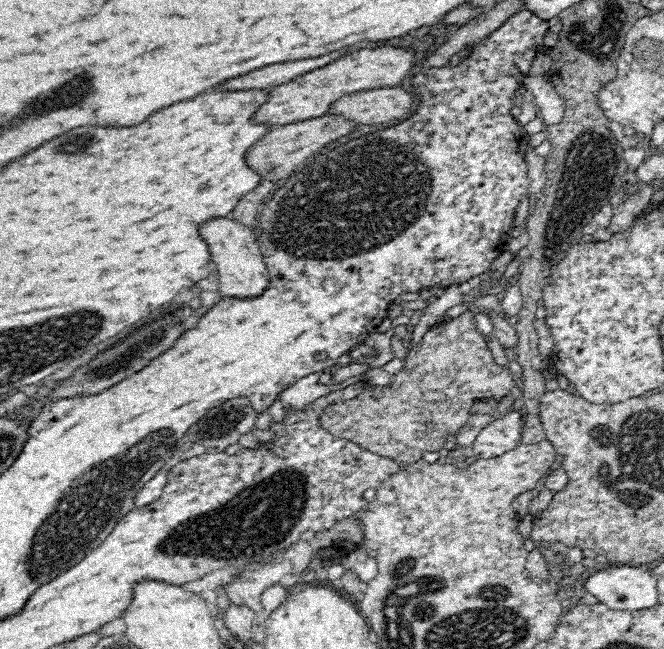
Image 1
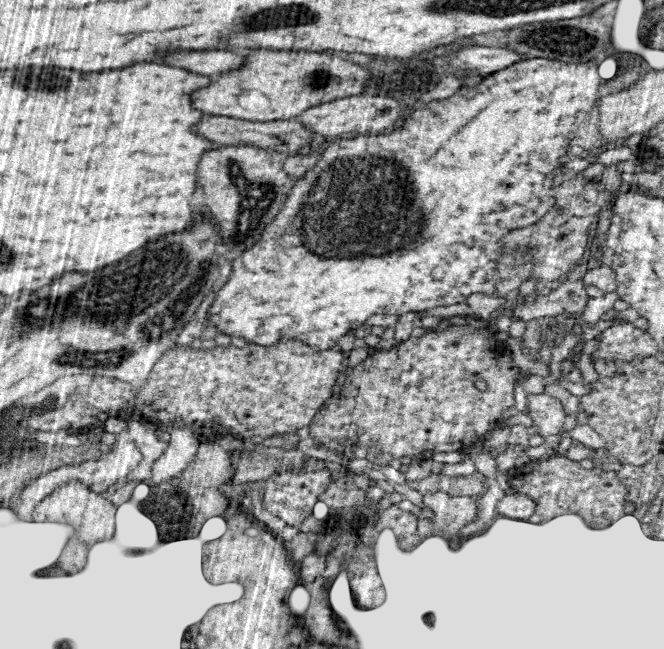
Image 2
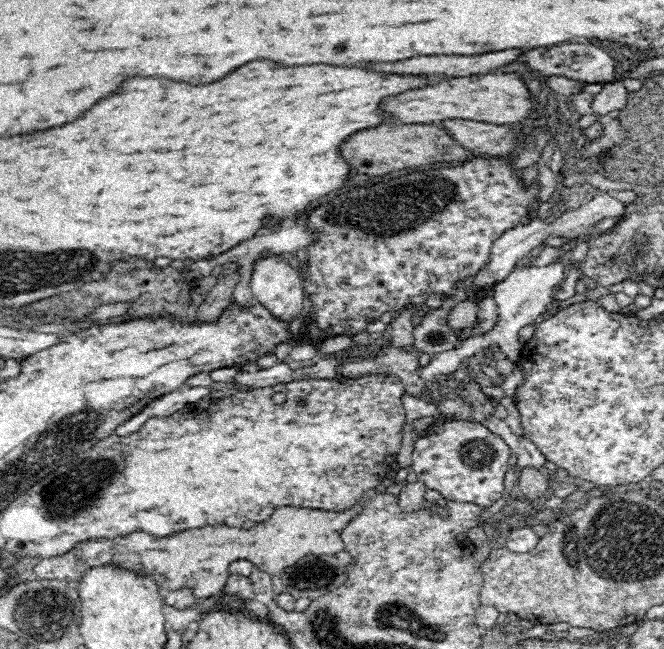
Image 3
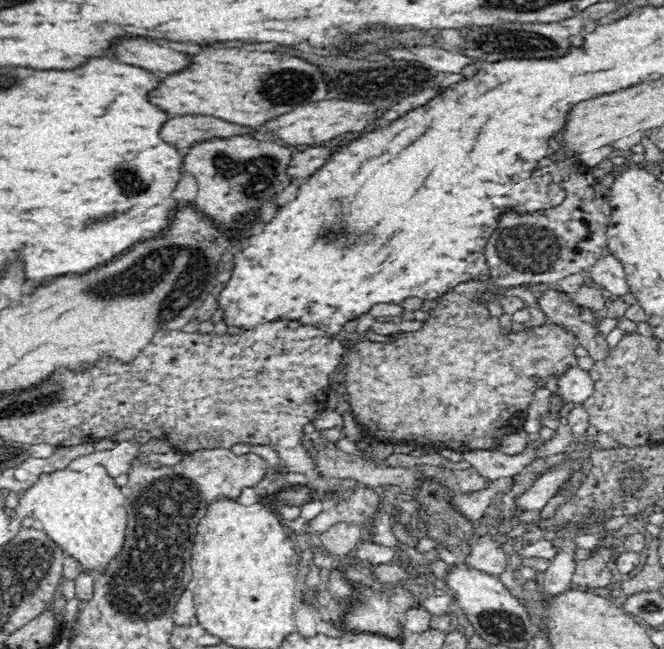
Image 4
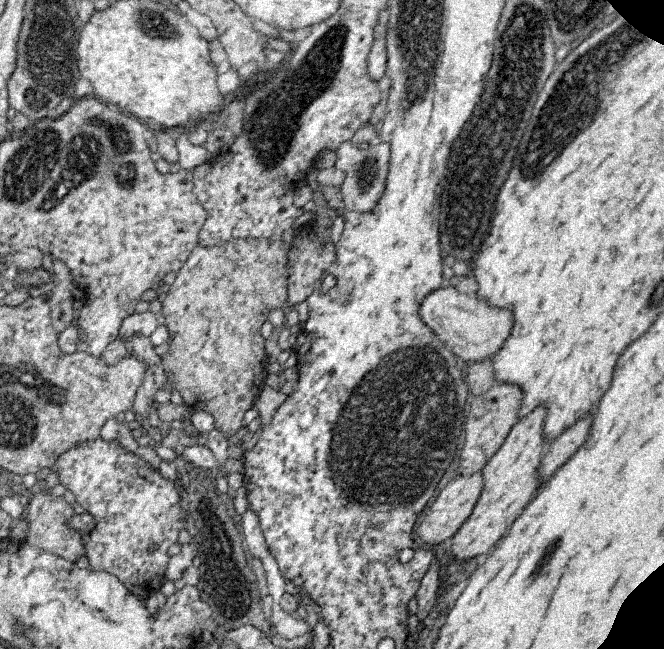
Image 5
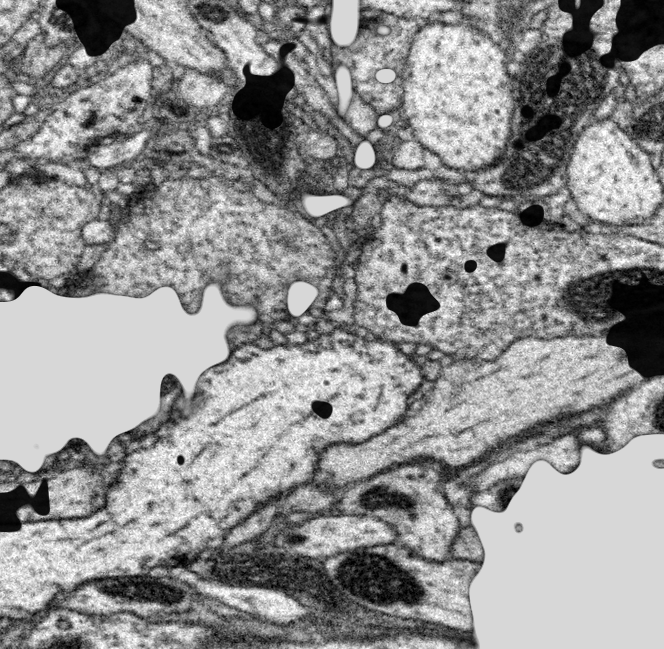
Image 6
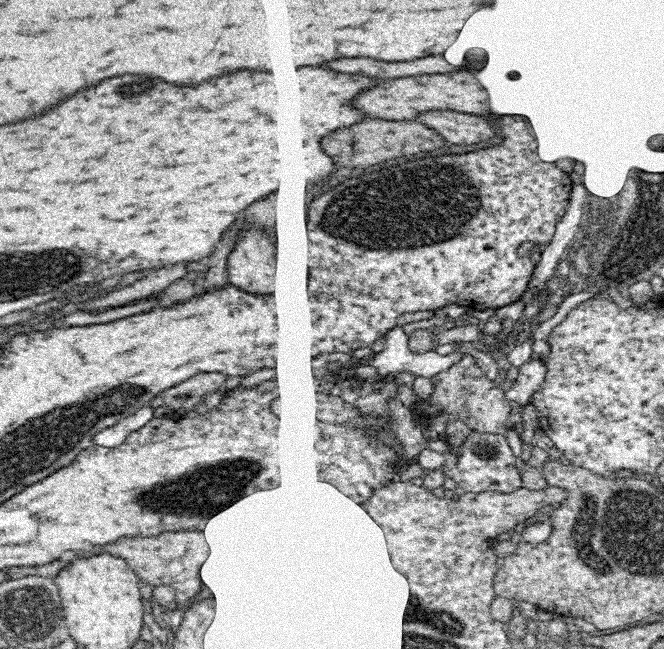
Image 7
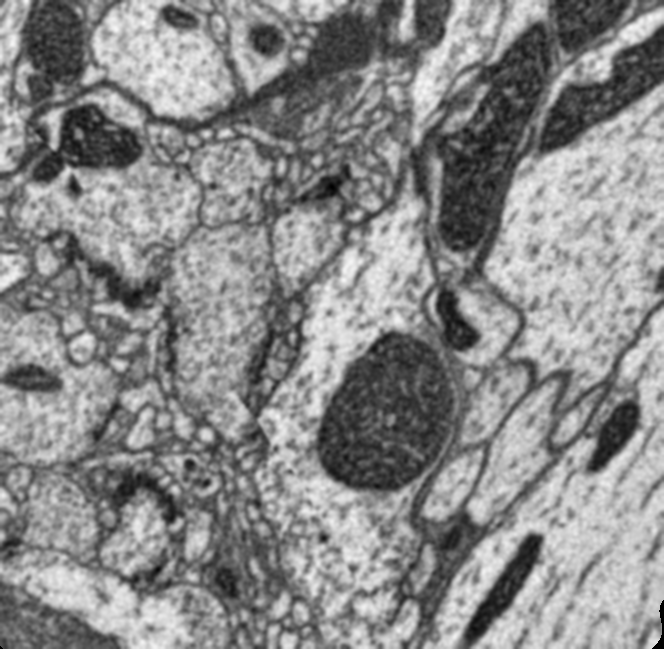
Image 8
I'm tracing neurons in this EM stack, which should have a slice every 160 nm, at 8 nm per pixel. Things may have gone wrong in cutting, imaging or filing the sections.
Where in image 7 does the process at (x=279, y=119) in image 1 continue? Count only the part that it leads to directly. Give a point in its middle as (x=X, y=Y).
(x=478, y=93)

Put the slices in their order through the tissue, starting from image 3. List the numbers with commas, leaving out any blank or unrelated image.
3, 7, 1, 5, 8, 2, 4, 6

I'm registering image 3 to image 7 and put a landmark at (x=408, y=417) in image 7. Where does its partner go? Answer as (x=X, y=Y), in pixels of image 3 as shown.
(x=394, y=418)

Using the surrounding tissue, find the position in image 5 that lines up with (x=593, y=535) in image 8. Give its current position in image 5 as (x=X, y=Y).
(x=609, y=536)

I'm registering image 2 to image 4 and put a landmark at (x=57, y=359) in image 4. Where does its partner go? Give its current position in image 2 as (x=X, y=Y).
(x=64, y=354)

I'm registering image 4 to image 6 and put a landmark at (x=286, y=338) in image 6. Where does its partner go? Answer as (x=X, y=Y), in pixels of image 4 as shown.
(x=383, y=301)

